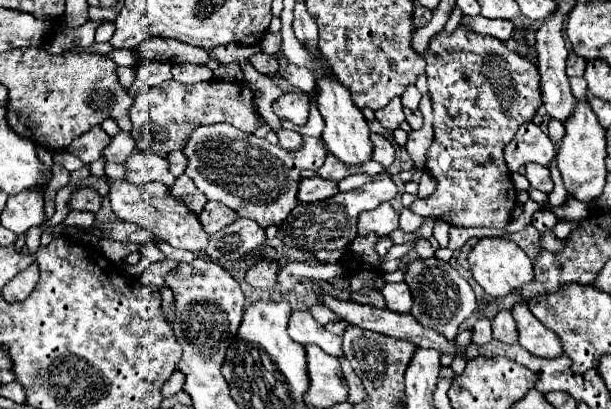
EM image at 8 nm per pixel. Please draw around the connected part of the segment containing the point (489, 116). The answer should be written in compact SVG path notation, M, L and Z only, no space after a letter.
M459 24L451 34L439 32L439 36L433 36L425 52L425 62L435 116L435 140L427 152L427 172L437 178L437 190L427 198L417 198L409 210L419 216L439 218L455 226L489 226L505 230L511 222L517 194L511 182L511 172L503 158L503 148L513 140L517 128L525 120L531 120L543 104L537 62L529 56L511 52L501 40L495 40L493 36L475 36L475 32L467 32L463 24Z

